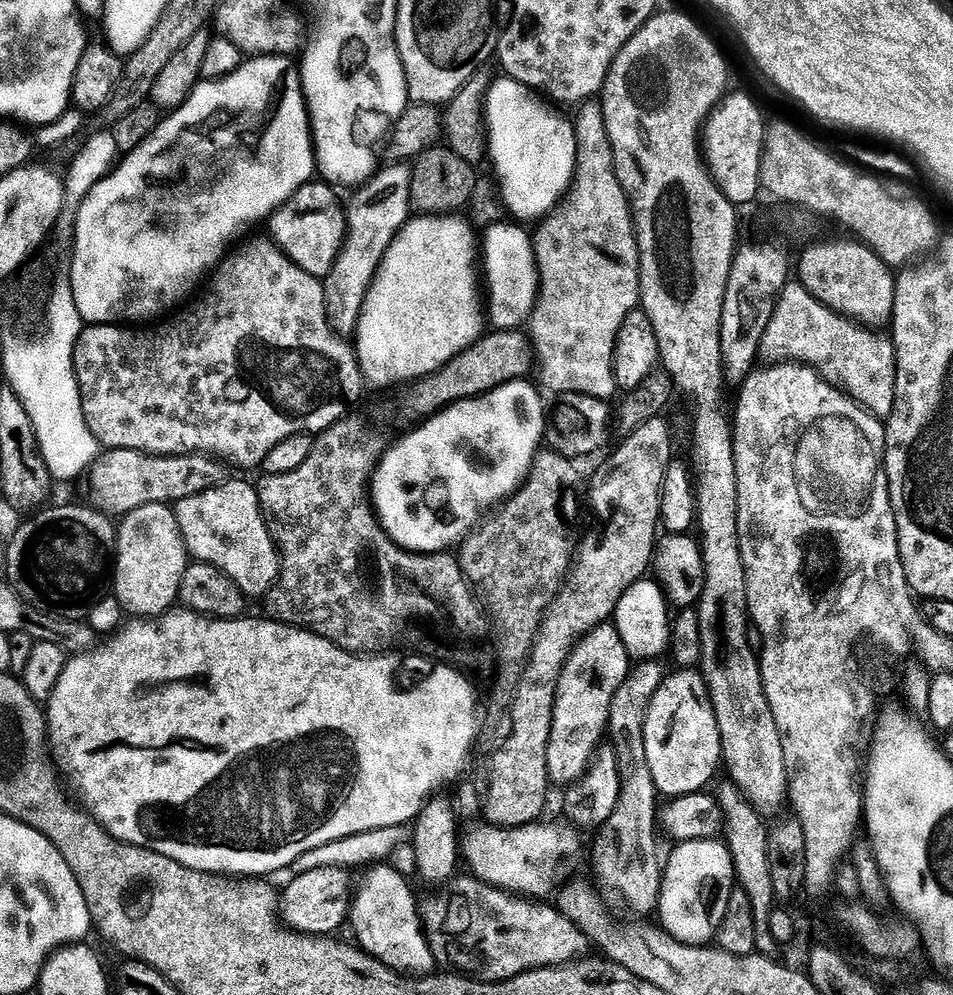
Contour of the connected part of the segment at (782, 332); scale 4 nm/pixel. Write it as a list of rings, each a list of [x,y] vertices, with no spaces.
[[[790,282],[782,290],[764,342],[780,355],[777,357],[812,365],[829,384],[836,385],[873,416],[886,418],[894,410],[896,347],[891,339],[887,335],[879,336],[871,327],[830,310],[799,282]]]

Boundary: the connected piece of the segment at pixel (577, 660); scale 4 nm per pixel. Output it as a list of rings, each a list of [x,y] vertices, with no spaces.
[[[607,622],[595,627],[573,648],[562,670],[550,742],[546,750],[548,779],[553,785],[569,786],[587,771],[605,739],[614,694],[618,693],[629,671],[628,652],[613,623]]]

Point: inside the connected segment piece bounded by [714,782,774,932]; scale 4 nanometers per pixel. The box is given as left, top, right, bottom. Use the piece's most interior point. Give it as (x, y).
(744, 831)

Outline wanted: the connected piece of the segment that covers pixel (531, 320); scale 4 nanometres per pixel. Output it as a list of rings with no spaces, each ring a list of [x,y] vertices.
[[[589,102],[577,112],[580,113],[574,116],[578,146],[576,179],[558,211],[540,226],[540,233],[534,236],[539,292],[526,323],[526,336],[534,353],[535,371],[540,371],[538,384],[545,393],[580,393],[608,402],[618,392],[616,349],[620,331],[624,329],[628,315],[641,307],[640,246],[632,204],[622,190],[622,182],[618,182],[616,177],[614,150],[606,134],[603,107]]]

